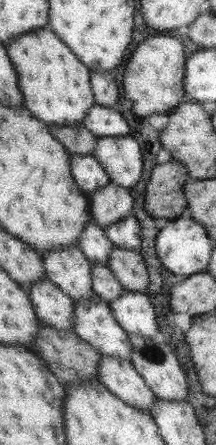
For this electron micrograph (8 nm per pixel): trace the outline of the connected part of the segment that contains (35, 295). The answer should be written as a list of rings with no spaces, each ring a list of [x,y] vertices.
[[[45,276],[26,288],[37,319],[56,330],[72,331],[73,300]]]

